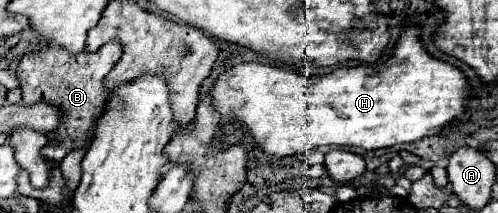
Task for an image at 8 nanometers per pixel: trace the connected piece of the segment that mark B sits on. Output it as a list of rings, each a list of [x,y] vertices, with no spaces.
[[[107,43],[103,45],[99,51],[95,53],[79,53],[79,55],[71,55],[65,49],[57,47],[57,45],[49,45],[47,49],[39,51],[39,53],[31,53],[25,55],[17,67],[17,79],[19,79],[19,87],[23,91],[23,105],[35,105],[39,101],[47,101],[49,105],[57,107],[61,111],[61,125],[55,129],[55,141],[49,141],[47,147],[43,147],[43,157],[47,157],[49,161],[61,161],[69,151],[73,149],[81,149],[87,145],[89,141],[89,129],[93,125],[93,119],[99,115],[99,111],[103,109],[103,101],[107,99],[107,91],[103,87],[103,79],[105,75],[115,67],[115,63],[121,59],[121,47],[119,43]]]

